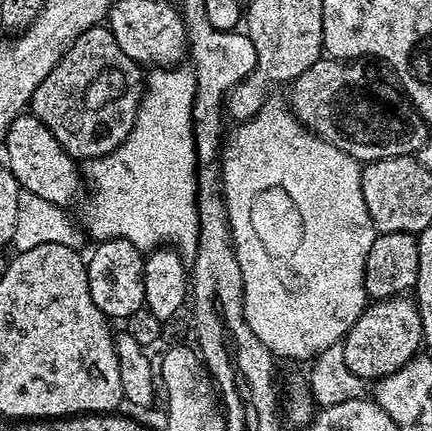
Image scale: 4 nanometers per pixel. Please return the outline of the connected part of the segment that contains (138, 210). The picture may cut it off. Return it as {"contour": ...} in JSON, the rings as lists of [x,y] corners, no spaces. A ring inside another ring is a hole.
{"contour":[[[183,67],[171,68],[155,68],[154,73],[145,78],[144,92],[142,94],[142,102],[138,108],[138,118],[134,120],[132,131],[128,135],[128,139],[124,139],[124,143],[120,143],[120,147],[116,147],[116,151],[112,151],[103,157],[92,157],[85,162],[84,177],[88,182],[90,189],[90,198],[86,201],[86,206],[82,209],[81,228],[85,232],[85,236],[91,242],[107,241],[108,239],[128,239],[128,243],[132,243],[132,247],[143,251],[153,251],[163,247],[177,249],[183,258],[193,258],[194,253],[198,249],[198,156],[194,153],[194,75],[189,68]]]}

